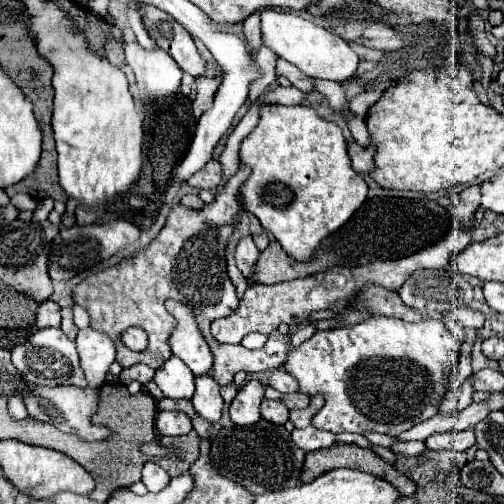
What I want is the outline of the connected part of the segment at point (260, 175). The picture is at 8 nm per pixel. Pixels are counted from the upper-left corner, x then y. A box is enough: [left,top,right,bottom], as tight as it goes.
[239,104,367,258]

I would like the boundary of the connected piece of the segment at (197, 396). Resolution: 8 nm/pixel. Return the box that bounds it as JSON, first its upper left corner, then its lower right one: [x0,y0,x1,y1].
[191,374,223,422]

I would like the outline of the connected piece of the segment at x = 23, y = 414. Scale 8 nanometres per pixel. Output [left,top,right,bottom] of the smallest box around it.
[9,392,27,420]

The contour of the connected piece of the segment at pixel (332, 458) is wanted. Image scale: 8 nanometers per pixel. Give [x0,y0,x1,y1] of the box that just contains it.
[301,444,415,496]

